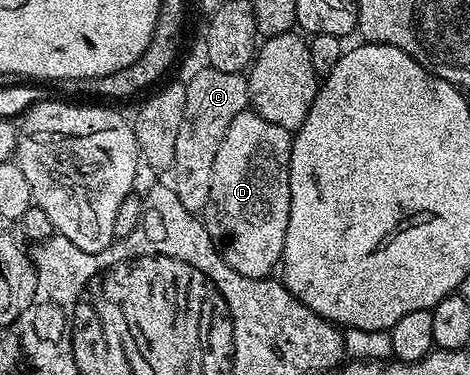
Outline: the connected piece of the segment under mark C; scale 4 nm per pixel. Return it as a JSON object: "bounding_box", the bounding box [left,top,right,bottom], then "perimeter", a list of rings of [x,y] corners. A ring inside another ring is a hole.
{"bounding_box":[172,67,250,213],"perimeter":[[[203,67],[198,74],[195,75],[191,81],[185,82],[186,86],[186,102],[184,103],[184,119],[180,123],[180,135],[176,135],[176,155],[174,156],[174,164],[172,166],[172,184],[176,191],[177,197],[180,199],[180,203],[184,203],[184,207],[188,207],[188,211],[198,213],[199,211],[205,210],[206,206],[210,203],[210,192],[212,191],[212,166],[210,161],[216,161],[216,159],[210,159],[210,155],[216,155],[216,151],[220,151],[220,143],[224,139],[224,135],[228,131],[228,123],[232,123],[232,119],[236,119],[236,115],[247,112],[248,106],[250,105],[250,92],[246,86],[246,77],[242,73],[229,73],[228,71],[216,71],[209,67]]]}

